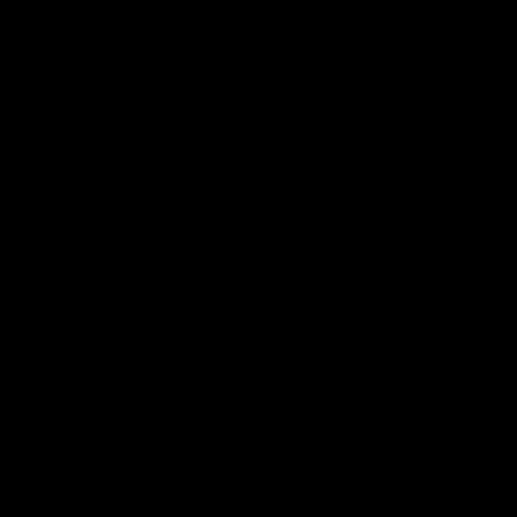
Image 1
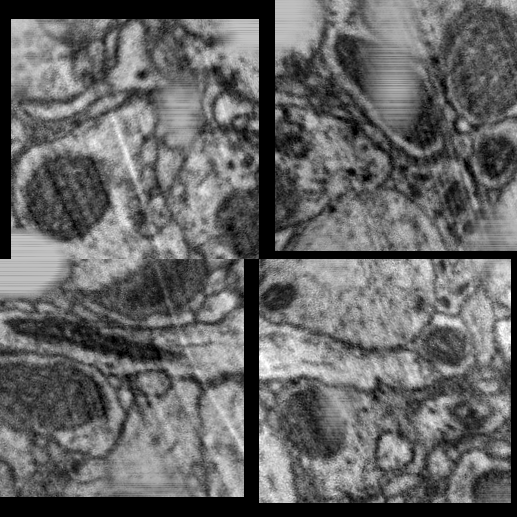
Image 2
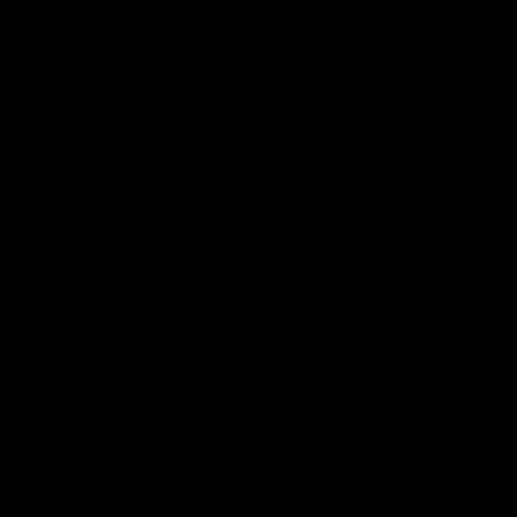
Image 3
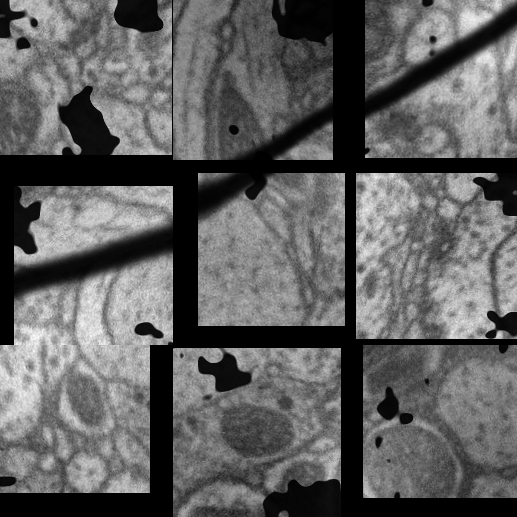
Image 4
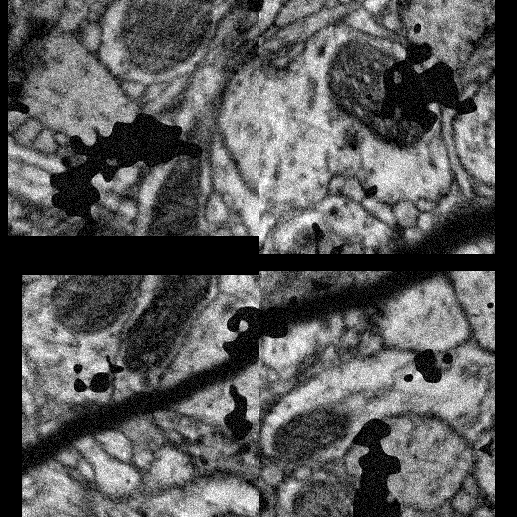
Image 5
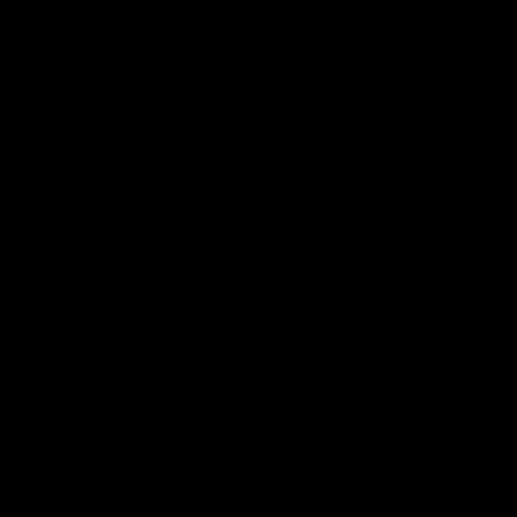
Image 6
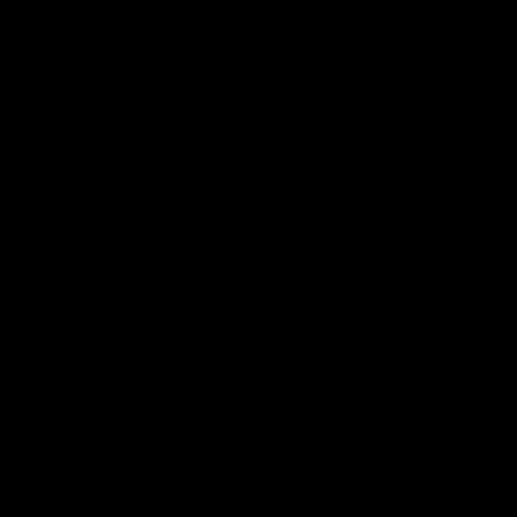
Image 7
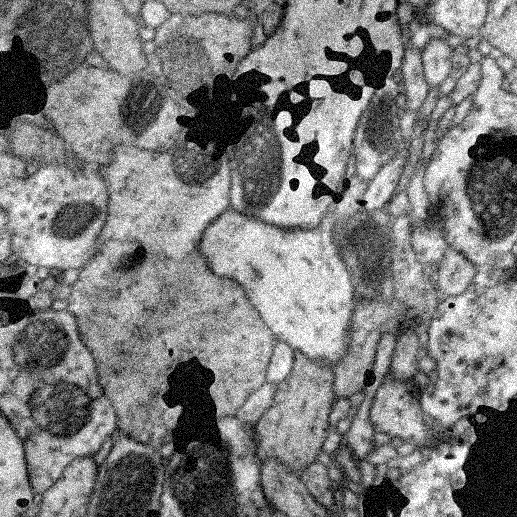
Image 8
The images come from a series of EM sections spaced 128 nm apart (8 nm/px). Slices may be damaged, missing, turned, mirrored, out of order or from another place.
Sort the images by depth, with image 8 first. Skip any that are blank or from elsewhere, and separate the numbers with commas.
8, 4, 2, 5

